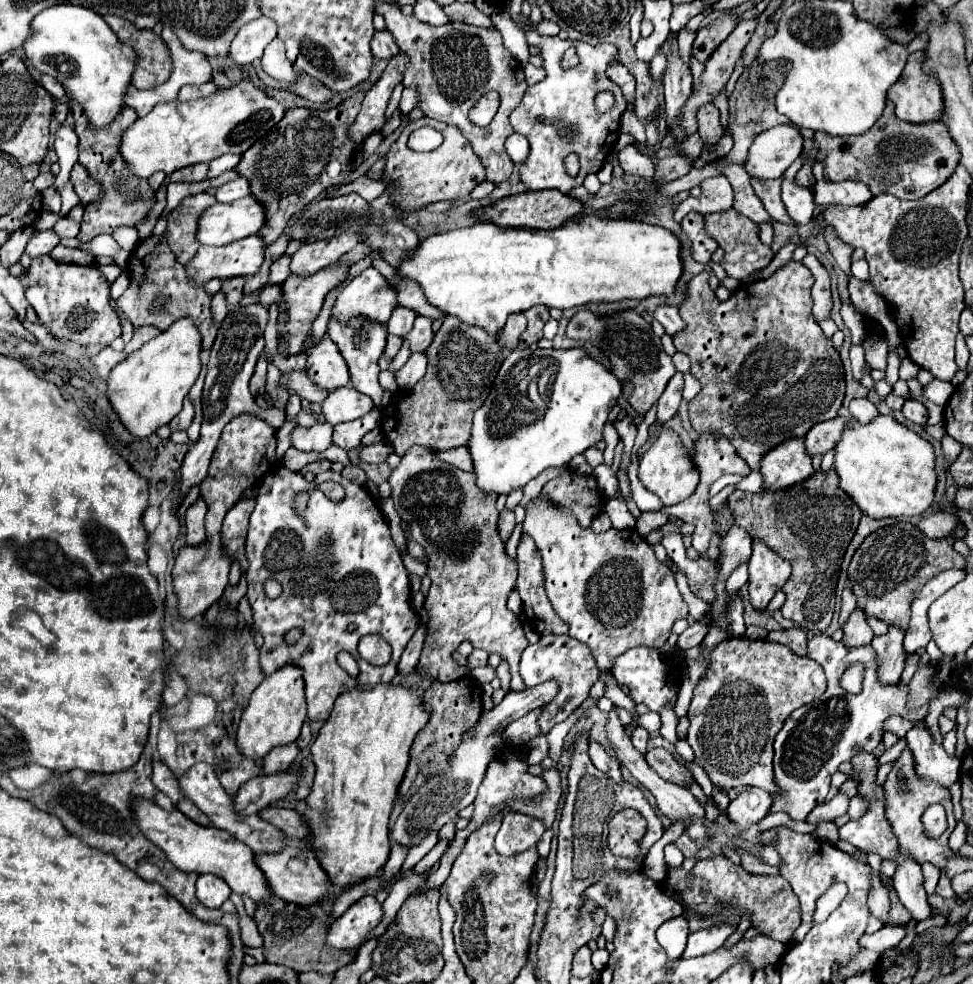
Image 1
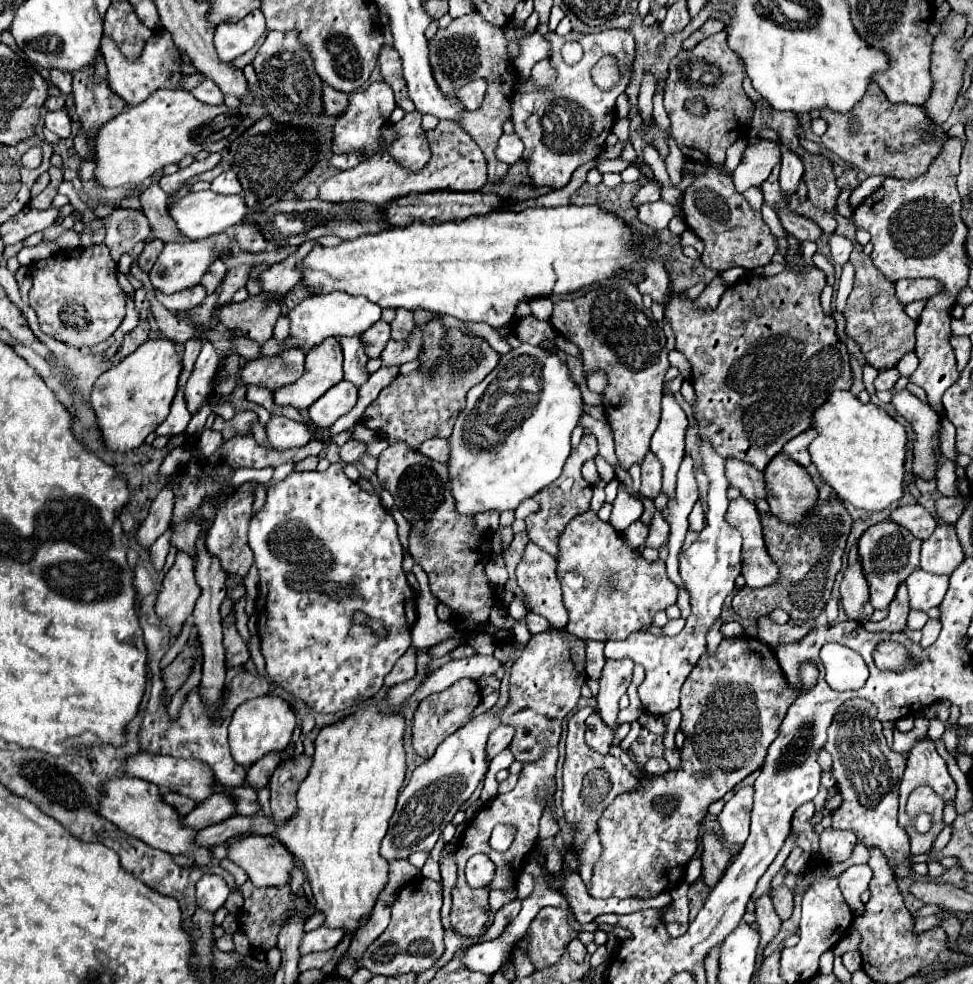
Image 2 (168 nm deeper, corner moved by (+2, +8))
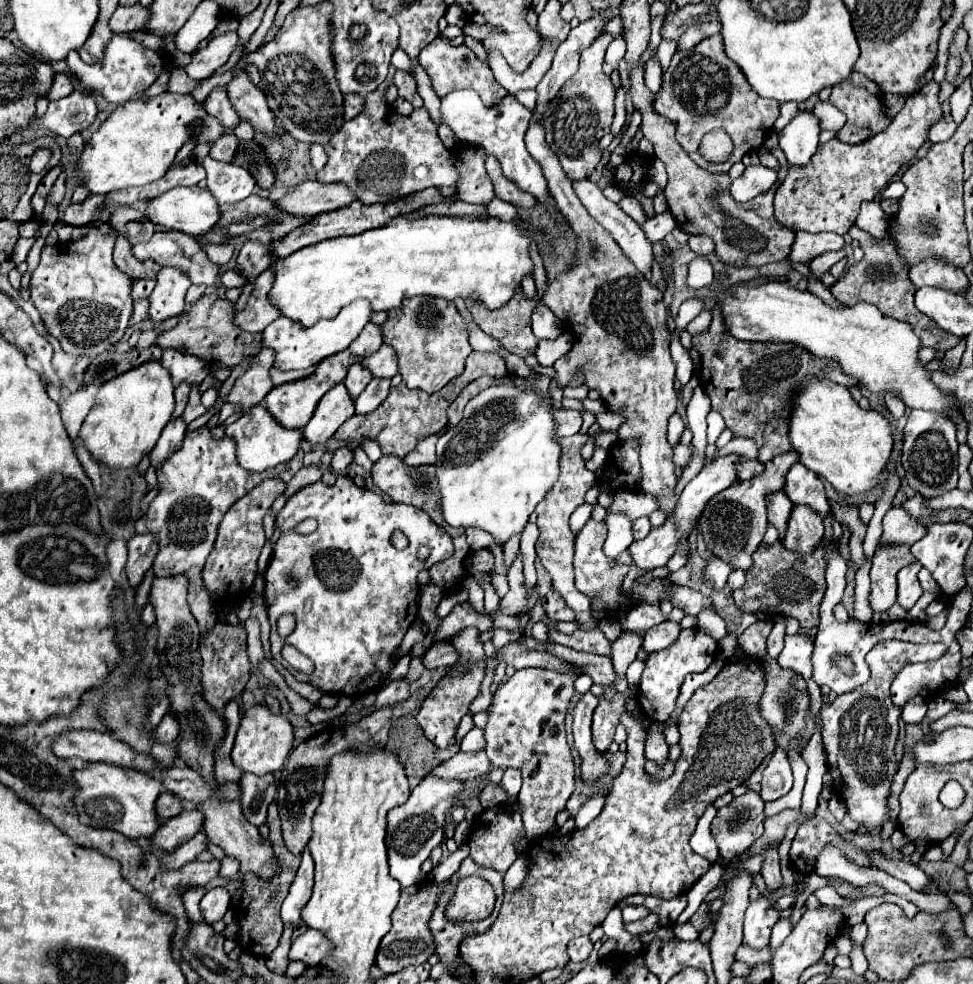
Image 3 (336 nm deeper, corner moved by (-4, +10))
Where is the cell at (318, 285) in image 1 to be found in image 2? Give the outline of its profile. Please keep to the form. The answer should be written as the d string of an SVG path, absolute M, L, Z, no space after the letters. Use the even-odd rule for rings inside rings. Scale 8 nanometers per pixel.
M261 295L249 297L241 303L225 303L215 311L217 321L227 329L237 329L245 337L263 345L273 335L277 317L281 315L281 301L273 309L261 309Z

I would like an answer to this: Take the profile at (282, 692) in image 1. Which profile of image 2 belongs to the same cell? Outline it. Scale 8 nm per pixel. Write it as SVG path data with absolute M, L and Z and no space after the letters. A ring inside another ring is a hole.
M263 695L263 697L251 699L241 707L237 707L237 711L233 713L233 719L229 725L231 755L237 765L243 765L245 769L249 769L267 753L285 751L291 741L293 729L295 729L295 713L285 699L281 699L279 695Z

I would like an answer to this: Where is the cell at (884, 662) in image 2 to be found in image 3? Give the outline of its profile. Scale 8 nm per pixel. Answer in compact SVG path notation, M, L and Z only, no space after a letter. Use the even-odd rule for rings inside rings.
M885 639L883 643L877 643L866 655L866 662L871 667L869 681L857 687L855 691L837 697L831 705L823 703L823 745L827 753L829 773L833 775L833 787L843 797L851 819L867 827L869 831L881 829L883 823L889 821L887 799L891 795L891 781L899 769L895 757L895 743L897 719L901 711L891 703L891 681L905 665L935 661L945 651L947 647L943 643L917 645L897 639ZM869 751L875 757L873 761L877 783L869 783Z

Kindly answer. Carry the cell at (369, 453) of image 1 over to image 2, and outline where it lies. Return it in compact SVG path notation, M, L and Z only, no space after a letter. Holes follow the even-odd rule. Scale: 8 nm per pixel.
M349 439L349 441L339 449L341 461L345 461L345 463L355 463L363 453L365 453L365 445L359 443L359 441L353 441L353 439Z

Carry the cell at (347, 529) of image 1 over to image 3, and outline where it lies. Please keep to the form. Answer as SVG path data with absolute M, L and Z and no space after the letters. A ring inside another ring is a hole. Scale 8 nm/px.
M337 475L335 485L325 485L323 481L311 483L301 487L295 495L291 495L285 507L279 511L275 519L275 527L281 531L273 547L273 559L269 561L265 573L265 607L269 613L271 623L271 653L273 657L297 679L309 681L319 691L337 695L337 697L363 697L369 691L379 689L387 681L387 675L395 667L395 651L401 645L403 635L417 619L419 611L419 583L417 573L421 569L429 569L433 563L445 561L453 553L453 543L447 531L433 523L433 519L413 507L413 505L399 505L399 503L385 503L379 493L359 489L347 475ZM305 519L317 519L317 529L309 535L301 535L295 531L299 523ZM393 531L401 531L409 539L407 549L395 549L391 543ZM419 547L429 547L429 559L417 559ZM283 613L291 613L297 619L295 637L293 633L281 637L277 633L277 619ZM285 643L295 645L303 655L307 655L315 663L313 675L297 673L283 657L281 649Z

